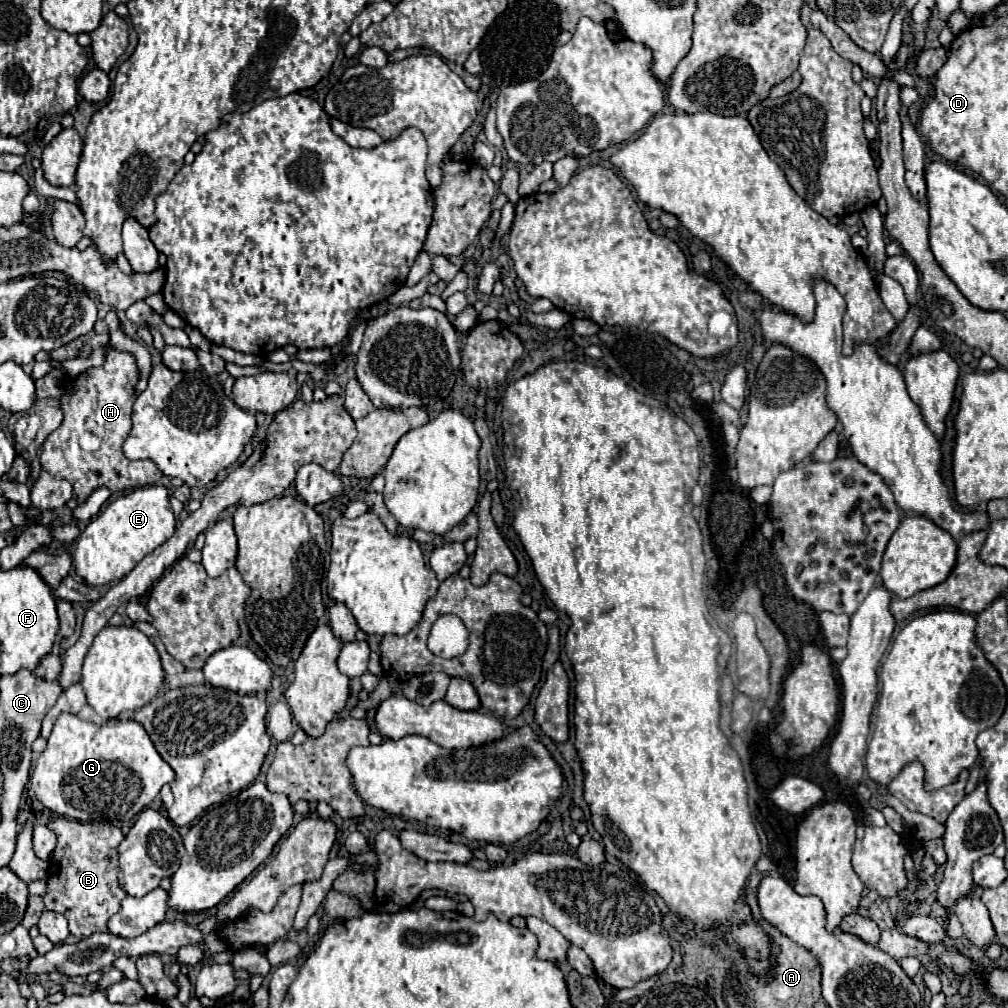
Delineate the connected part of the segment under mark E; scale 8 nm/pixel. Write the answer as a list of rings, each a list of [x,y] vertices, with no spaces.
[[[149,486],[139,488],[127,496],[121,496],[113,502],[109,502],[97,518],[93,518],[85,530],[81,532],[81,538],[73,552],[73,568],[75,574],[81,576],[89,586],[105,586],[113,580],[123,580],[147,554],[151,554],[155,548],[159,548],[167,538],[171,538],[175,532],[175,516],[169,506],[169,490],[163,486]]]

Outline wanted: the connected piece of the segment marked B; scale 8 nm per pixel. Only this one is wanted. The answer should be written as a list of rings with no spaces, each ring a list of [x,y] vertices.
[[[63,816],[51,820],[47,826],[57,834],[57,848],[49,866],[47,894],[43,898],[45,908],[63,914],[69,920],[69,932],[73,936],[87,938],[95,932],[105,932],[107,920],[127,896],[117,882],[117,846],[123,840],[123,832],[111,822],[81,824]]]

